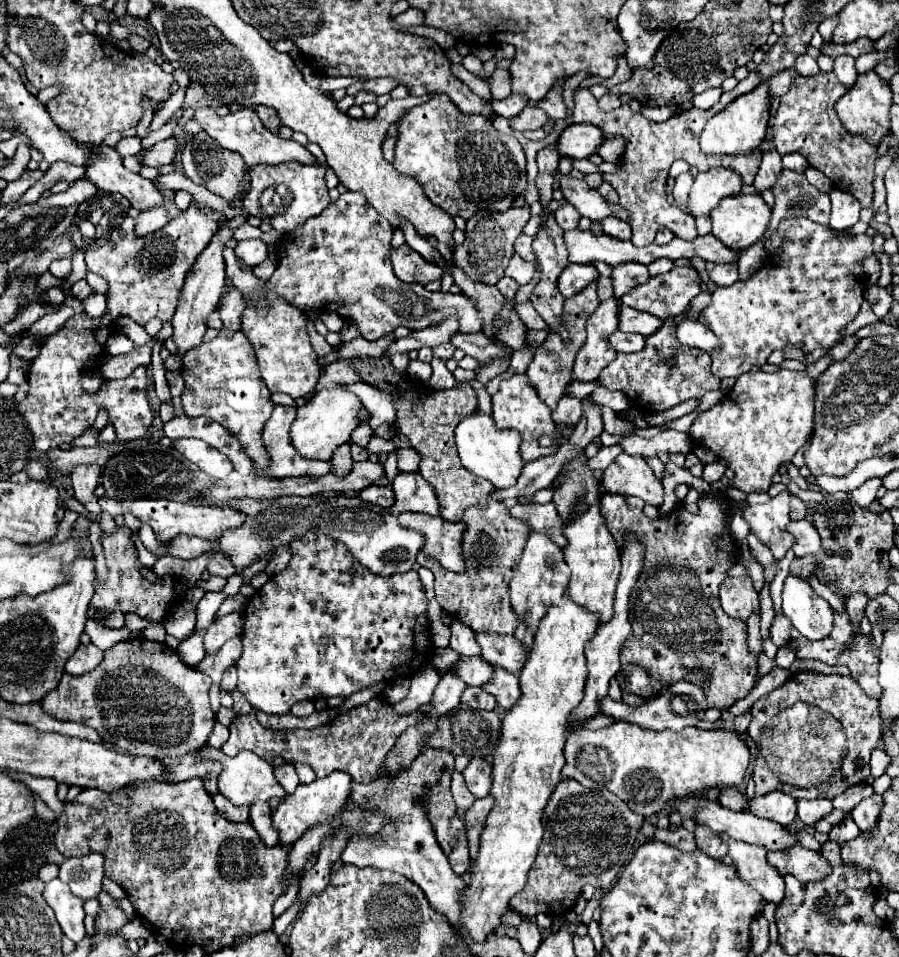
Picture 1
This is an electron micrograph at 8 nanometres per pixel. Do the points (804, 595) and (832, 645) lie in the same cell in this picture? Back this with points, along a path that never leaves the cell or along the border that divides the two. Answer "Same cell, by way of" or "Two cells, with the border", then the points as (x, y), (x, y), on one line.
Two cells, with the border (793, 630), (798, 630), (799, 634), (802, 634), (804, 637), (807, 637), (812, 641), (825, 639), (828, 635), (830, 635), (833, 629), (833, 611)

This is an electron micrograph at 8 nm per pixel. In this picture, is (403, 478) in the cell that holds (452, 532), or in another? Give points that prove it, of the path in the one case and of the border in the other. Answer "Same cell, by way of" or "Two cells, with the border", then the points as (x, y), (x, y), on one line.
Two cells, with the border (397, 516), (405, 512), (427, 513), (431, 516), (439, 516)

